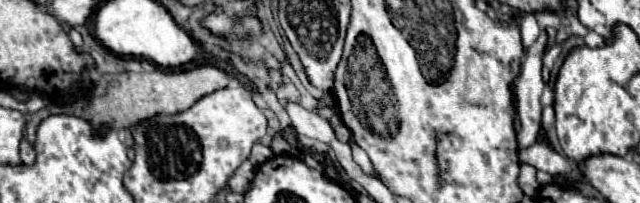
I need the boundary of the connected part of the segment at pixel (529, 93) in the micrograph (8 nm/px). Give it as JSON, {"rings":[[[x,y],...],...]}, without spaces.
{"rings":[[[545,31],[539,39],[525,51],[525,63],[519,81],[515,83],[515,111],[519,119],[519,133],[517,143],[519,149],[531,147],[541,131],[541,93],[543,93],[543,77],[541,77],[541,57],[547,47]]]}

